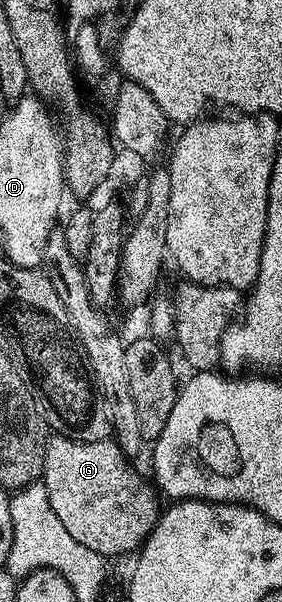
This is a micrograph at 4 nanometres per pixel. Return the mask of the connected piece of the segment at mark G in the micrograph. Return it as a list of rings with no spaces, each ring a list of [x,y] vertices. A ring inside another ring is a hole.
[[[63,436],[49,437],[42,475],[46,496],[50,500],[50,508],[54,508],[54,516],[62,520],[62,528],[66,528],[78,544],[86,544],[86,548],[94,548],[94,552],[111,556],[139,551],[150,537],[156,521],[160,519],[162,505],[156,499],[158,494],[153,483],[147,477],[140,478],[139,472],[132,466],[135,465],[121,452],[115,440],[79,442]]]

